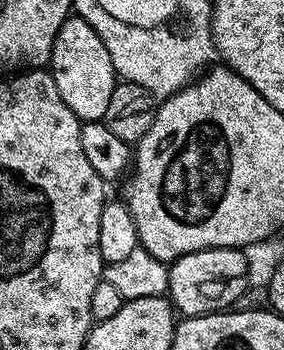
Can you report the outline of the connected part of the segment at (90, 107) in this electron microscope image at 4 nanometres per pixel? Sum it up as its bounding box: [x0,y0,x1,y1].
[50,16,118,123]

